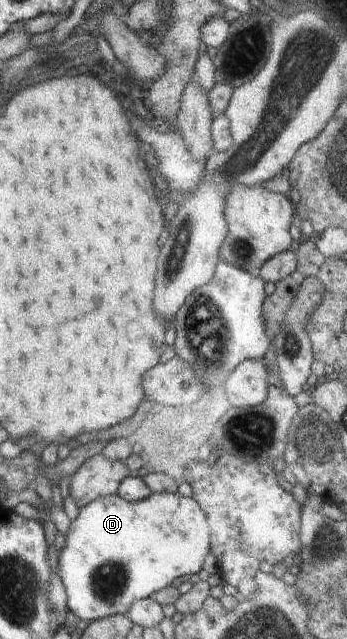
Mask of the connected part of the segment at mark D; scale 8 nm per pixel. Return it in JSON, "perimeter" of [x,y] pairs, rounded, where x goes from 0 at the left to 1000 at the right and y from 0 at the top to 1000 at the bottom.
{"perimeter":[[[435,770],[424,781],[395,786],[372,786],[337,773],[274,781],[231,795],[222,811],[202,815],[199,831],[170,848],[179,861],[167,889],[190,922],[196,956],[254,975],[320,962],[363,962],[389,941],[441,934],[441,928],[516,903],[573,897],[605,862],[602,847],[602,818],[556,779],[516,772]]]}

